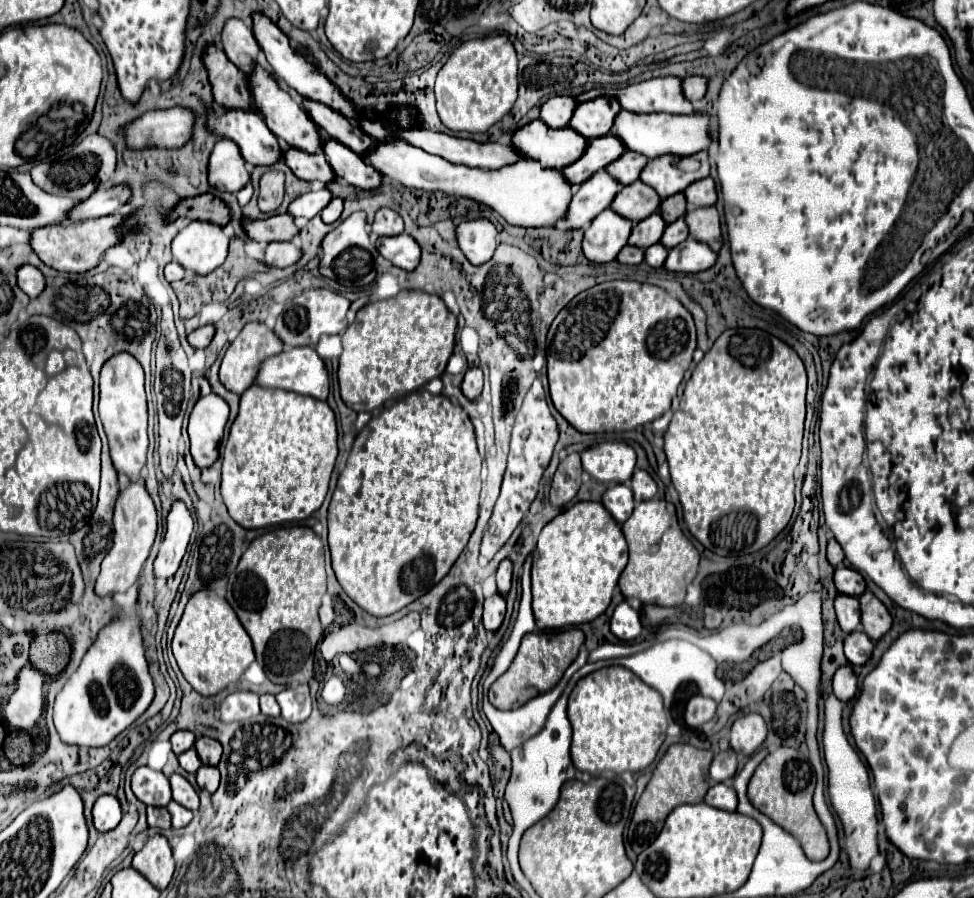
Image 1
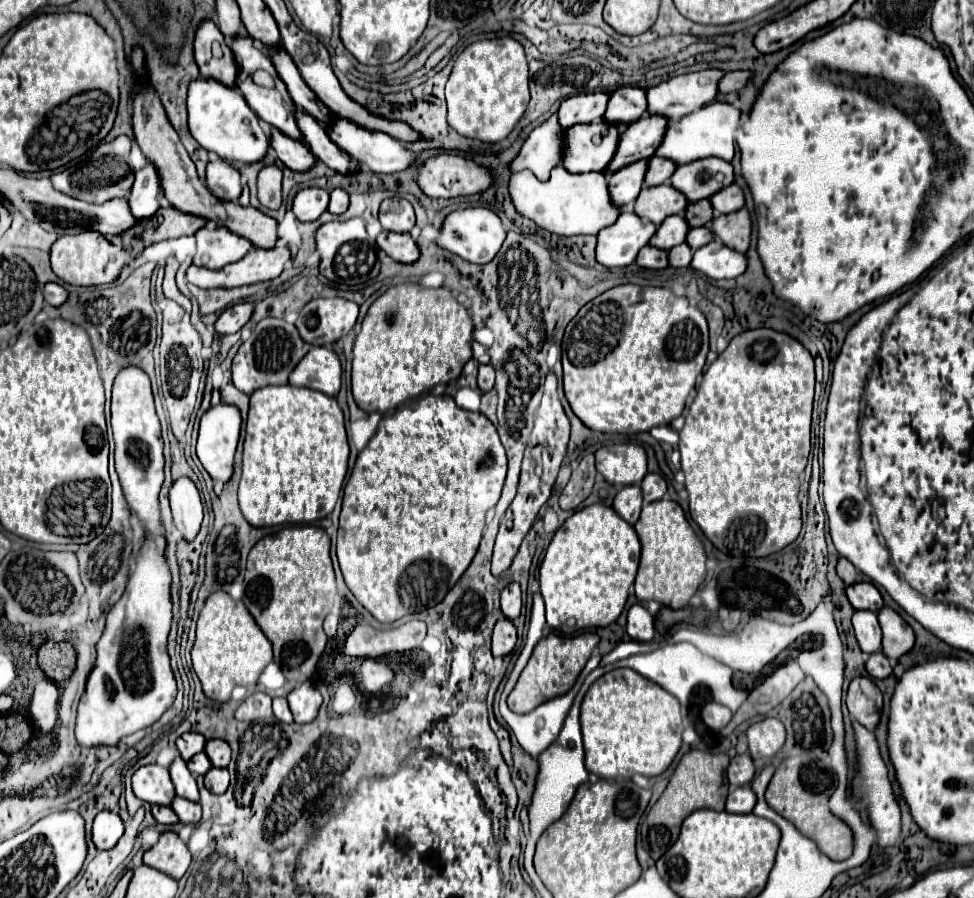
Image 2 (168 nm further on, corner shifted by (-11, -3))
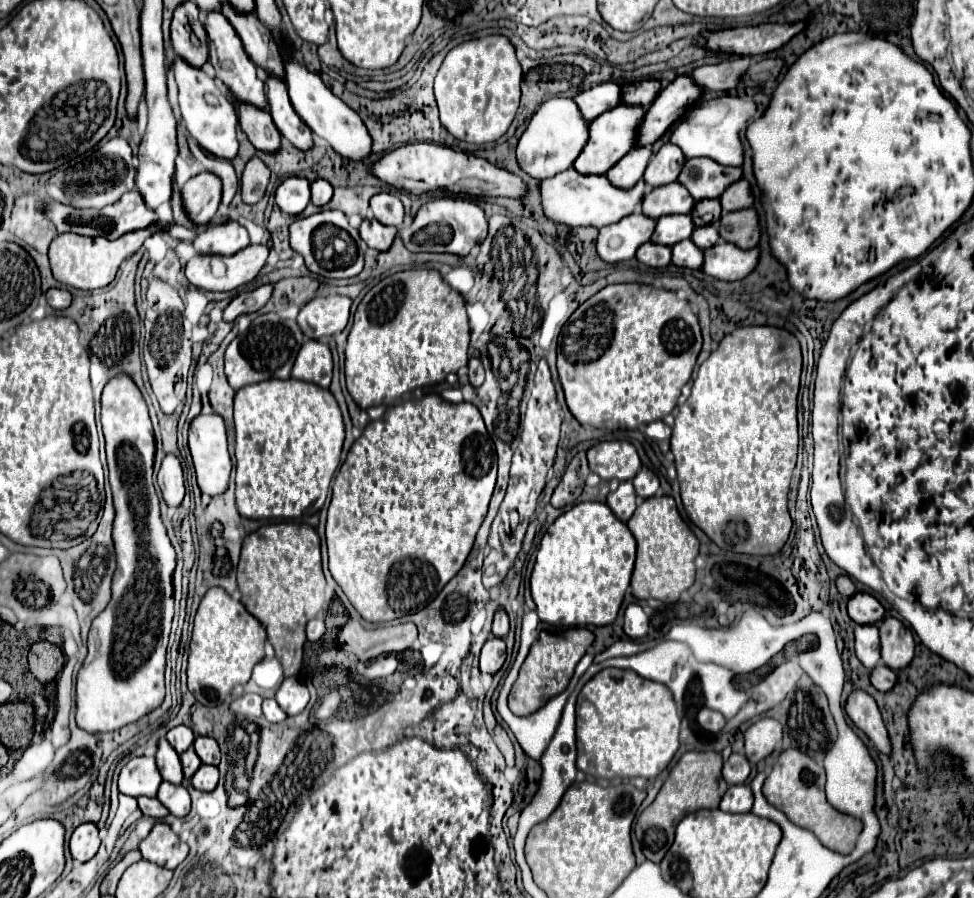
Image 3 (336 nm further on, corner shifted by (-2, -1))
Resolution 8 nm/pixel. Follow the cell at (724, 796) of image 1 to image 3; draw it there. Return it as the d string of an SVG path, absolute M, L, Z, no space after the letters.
M736 784L730 786L720 802L720 810L722 812L750 812L754 802L752 790L748 784Z

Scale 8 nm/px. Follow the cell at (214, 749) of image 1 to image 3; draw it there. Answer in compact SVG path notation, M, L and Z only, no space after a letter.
M198 736L194 740L194 750L196 750L196 754L200 756L200 760L204 764L212 764L212 766L220 764L220 748L218 748L218 744L216 744L214 738Z

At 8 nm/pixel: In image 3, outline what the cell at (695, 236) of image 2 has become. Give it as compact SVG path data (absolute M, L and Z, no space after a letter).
M718 224L696 228L694 234L692 234L692 242L696 246L700 246L700 248L712 248L718 240L720 240L720 236L718 236Z

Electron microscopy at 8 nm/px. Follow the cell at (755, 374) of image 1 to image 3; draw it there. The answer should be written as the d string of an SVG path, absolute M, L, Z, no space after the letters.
M746 326L736 328L732 334L724 336L720 346L710 354L708 360L702 362L698 376L692 382L692 394L688 400L680 406L680 412L674 420L674 432L672 432L672 454L676 460L678 482L680 482L680 494L686 508L688 518L706 532L706 536L720 548L740 552L740 554L752 554L752 556L770 556L776 554L788 540L792 520L788 514L788 488L792 470L796 466L798 456L798 421L797 421L797 398L800 389L800 376L802 372L802 353L800 344L794 334L790 334L784 328L776 326Z

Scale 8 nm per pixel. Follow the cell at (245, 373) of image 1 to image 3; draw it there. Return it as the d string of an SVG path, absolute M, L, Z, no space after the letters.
M274 312L260 314L252 320L248 332L238 334L226 348L224 368L228 382L234 390L240 390L248 384L264 382L270 378L290 378L292 364L304 342L304 334L294 320L280 320Z

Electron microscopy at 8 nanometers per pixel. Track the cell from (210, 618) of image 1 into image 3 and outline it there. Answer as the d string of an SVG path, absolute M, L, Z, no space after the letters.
M210 588L196 612L190 656L188 656L188 690L204 706L220 706L234 686L246 684L254 664L264 658L264 626L222 588Z

